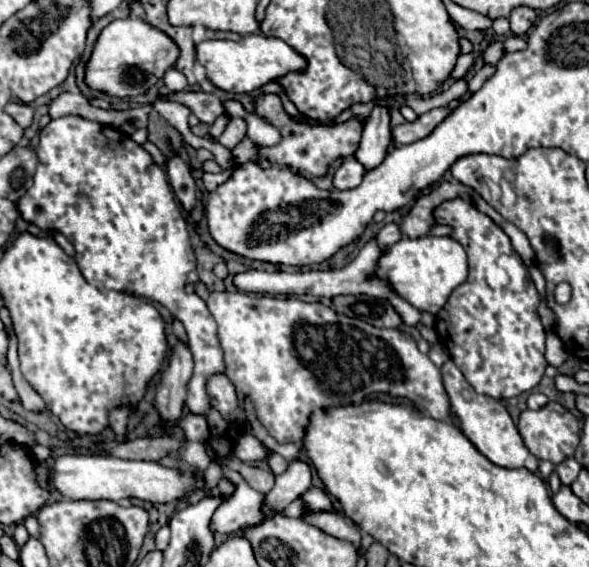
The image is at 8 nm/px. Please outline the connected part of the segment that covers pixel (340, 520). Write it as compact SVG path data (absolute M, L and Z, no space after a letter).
M338 512L308 514L308 518L302 518L302 520L308 522L310 526L320 526L320 530L324 530L326 534L332 534L334 538L352 542L356 548L360 546L360 530L356 528L356 524L346 522L344 514L338 514Z

